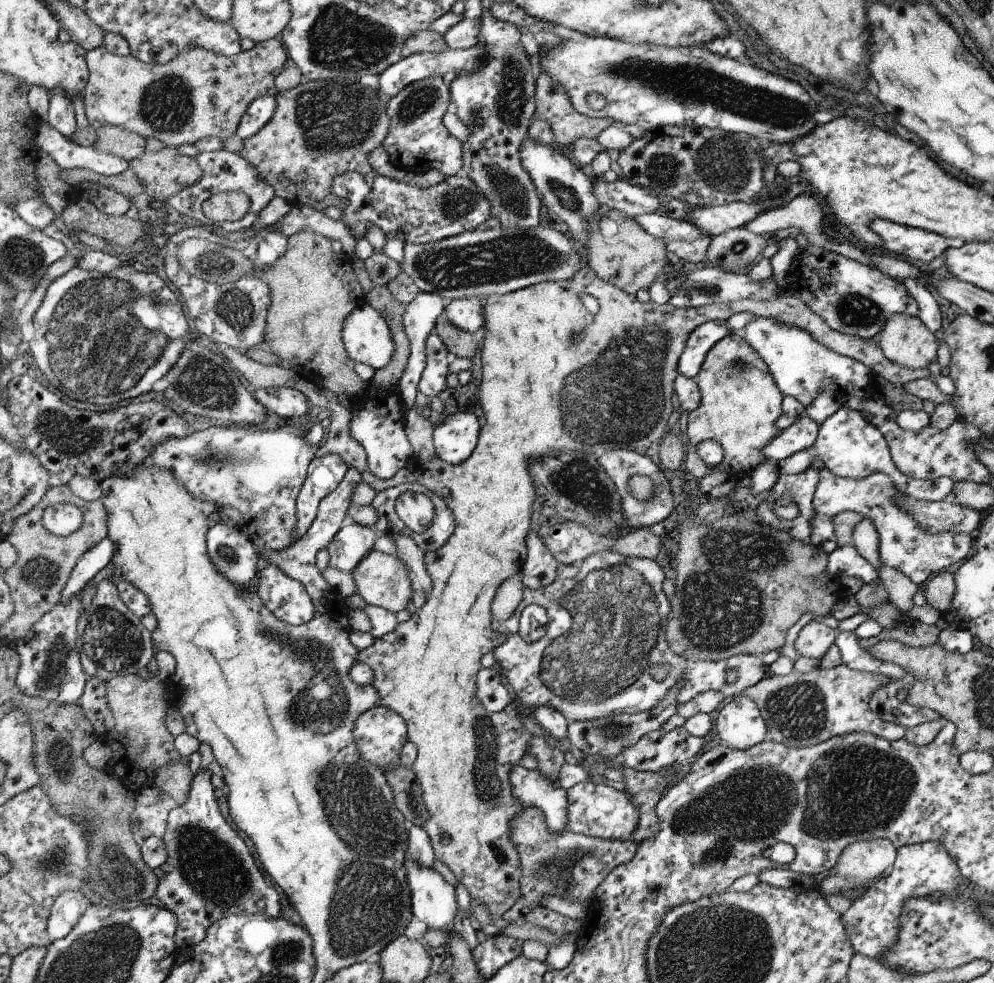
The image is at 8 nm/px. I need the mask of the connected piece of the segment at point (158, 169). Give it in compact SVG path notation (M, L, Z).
M166 146L158 151L144 151L141 155L129 161L129 167L136 178L143 184L143 190L154 200L166 202L185 188L198 183L203 175L203 168L194 157L181 154L177 147Z

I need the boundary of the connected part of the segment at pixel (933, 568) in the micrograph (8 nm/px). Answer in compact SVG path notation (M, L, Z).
M828 469L821 471L813 496L817 516L832 518L842 511L854 511L868 517L879 534L879 557L882 563L902 571L916 584L924 584L934 574L946 571L952 564L966 560L972 548L972 534L925 531L919 522L896 501L906 498L897 489L891 476L877 472L869 477L854 480L834 476Z

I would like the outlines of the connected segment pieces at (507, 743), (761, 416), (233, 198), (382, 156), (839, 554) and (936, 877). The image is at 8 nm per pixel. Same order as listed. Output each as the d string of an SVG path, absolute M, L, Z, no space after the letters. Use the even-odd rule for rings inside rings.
M588 266L582 271L578 272L572 279L567 281L542 281L541 283L527 286L523 289L515 290L514 292L507 293L506 295L490 295L482 300L483 304L483 329L484 333L480 335L479 342L483 342L483 348L481 349L481 362L482 362L482 386L480 386L480 403L482 405L484 414L484 436L480 436L480 448L476 448L471 456L472 460L465 460L462 464L451 465L449 462L442 460L440 456L431 461L419 462L412 459L408 466L401 468L393 474L389 479L381 479L376 477L375 474L369 469L367 463L367 452L361 444L358 444L356 440L352 438L350 434L350 419L352 418L352 412L348 407L342 406L339 401L338 395L334 394L330 389L325 389L319 386L318 383L305 378L298 372L295 372L292 368L282 368L274 366L266 366L249 357L246 357L246 353L241 350L235 349L234 347L226 347L224 345L214 344L212 345L218 352L220 352L228 362L237 370L238 374L242 379L249 385L252 390L260 387L292 387L293 389L303 392L307 396L307 400L310 400L316 406L320 406L324 410L328 410L331 416L325 423L329 426L328 432L324 437L324 440L320 443L319 455L324 456L325 454L332 453L340 455L344 462L350 467L357 468L361 472L361 477L366 484L375 488L377 492L395 487L404 483L418 483L422 486L431 490L434 494L437 494L447 505L448 508L453 512L455 516L456 528L452 533L452 536L438 549L432 552L428 552L425 555L425 565L427 573L430 575L433 587L427 594L427 599L424 605L417 611L411 613L411 617L408 621L402 621L398 623L398 626L388 634L375 639L374 643L367 649L362 649L359 652L356 663L367 664L373 670L373 684L372 686L380 692L381 701L385 707L391 708L394 712L397 712L407 723L407 732L409 734L408 741L412 741L417 746L417 759L411 766L411 769L417 774L418 780L421 784L422 798L426 807L425 819L423 829L428 833L430 837L435 858L444 862L446 866L454 873L454 876L460 881L469 892L471 898L478 898L486 904L490 914L493 916L492 929L505 928L508 922L502 919L502 914L508 912L516 904L516 900L521 896L521 890L519 889L519 878L521 875L521 866L519 863L519 853L515 849L515 845L512 844L511 834L511 818L517 815L522 809L525 809L529 804L521 803L511 793L511 781L510 772L511 768L519 764L524 754L533 754L538 760L538 767L540 772L543 772L557 787L560 787L558 782L558 774L561 766L565 763L564 753L559 749L547 745L544 737L538 737L524 729L524 724L518 717L521 712L521 707L517 701L508 703L500 712L488 712L479 702L476 692L476 678L477 672L480 670L480 659L486 653L490 653L494 647L504 644L509 638L508 634L500 632L490 628L490 602L496 594L498 587L513 574L520 573L523 564L527 560L527 536L528 530L530 530L530 516L532 516L532 502L536 498L536 490L532 486L532 478L528 476L526 472L526 460L530 456L542 456L546 452L552 452L552 450L586 450L590 454L603 454L606 450L611 451L612 449L630 449L635 450L639 453L647 453L649 448L653 445L659 445L662 438L664 438L664 432L666 432L666 426L668 426L668 420L670 420L670 414L672 414L672 396L674 396L674 380L678 376L676 372L676 364L679 364L678 358L682 358L683 352L686 350L687 340L690 338L692 332L698 330L700 326L708 321L727 320L732 314L738 314L738 312L753 312L758 317L773 318L777 321L783 321L786 324L807 329L809 333L817 341L827 345L828 348L835 350L841 355L847 357L855 357L856 360L862 361L869 369L873 369L876 374L883 376L886 380L896 384L896 386L903 386L906 382L914 379L927 379L934 378L930 373L928 367L920 367L919 369L904 368L899 364L889 361L882 352L882 349L873 339L861 339L857 336L850 336L842 334L837 330L831 329L825 320L814 314L801 299L800 295L793 295L788 293L781 297L774 298L774 300L765 301L753 301L752 299L744 299L741 301L732 302L721 302L714 303L711 305L704 305L703 307L674 307L670 303L659 305L654 301L648 301L644 303L638 299L638 296L632 293L624 292L623 289L618 288L616 285L604 282L598 275ZM584 300L594 300L598 304L598 310L590 313L590 310L586 308L586 302Z
M742 333L730 334L717 342L708 351L696 379L703 393L703 404L689 411L689 442L686 444L684 466L695 479L707 475L711 469L707 468L707 463L699 456L698 446L708 439L717 440L723 448L717 469L724 471L727 478L734 479L737 484L747 482L753 470L768 459L763 448L780 432L775 422L783 414L783 391L767 363L748 344Z
M238 190L218 193L203 202L203 213L213 225L227 226L247 214L249 198Z
M344 79L305 81L298 84L296 88L279 91L275 96L275 99L278 102L276 103L275 114L272 115L270 122L268 122L266 127L261 128L254 136L251 136L250 139L246 139L244 141L244 148L242 148L242 151L238 152L238 154L258 169L258 172L272 185L272 188L274 188L276 197L282 197L284 200L287 200L291 206L310 205L317 211L322 211L328 206L338 206L342 208L344 204L342 204L332 192L333 180L335 176L349 172L357 172L361 175L376 174L385 176L389 179L400 181L401 183L406 183L419 189L427 189L431 186L440 184L446 178L438 169L431 169L430 171L423 172L416 170L410 171L398 168L391 162L389 154L381 145L383 140L387 138L391 124L391 120L388 118L386 110L387 101L380 98L380 93L376 89L362 85L359 81Z
M852 544L838 546L828 555L827 572L836 579L856 576L862 580L864 585L873 585L879 582L877 570L858 554Z
M926 841L900 847L892 873L868 887L865 895L853 902L842 916L852 948L856 953L876 960L883 957L883 952L899 939L899 916L902 915L905 900L932 893L955 897L969 883L961 876L957 862L940 843Z

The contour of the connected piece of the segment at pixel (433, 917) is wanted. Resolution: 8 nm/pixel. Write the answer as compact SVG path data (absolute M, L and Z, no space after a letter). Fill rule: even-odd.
M408 860L407 879L412 888L412 912L424 921L428 929L450 929L459 904L455 888L435 869L429 869L416 861Z

